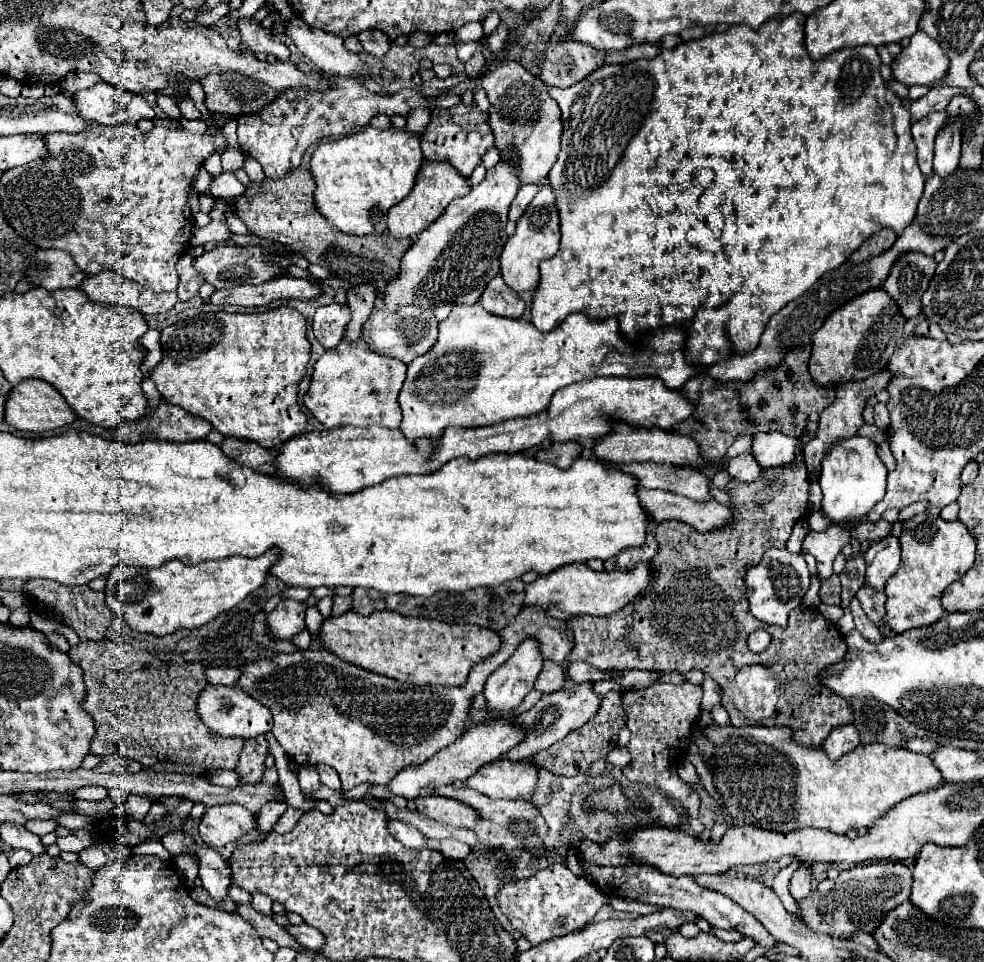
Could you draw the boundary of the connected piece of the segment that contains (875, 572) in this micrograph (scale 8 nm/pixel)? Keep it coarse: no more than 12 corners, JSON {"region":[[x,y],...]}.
{"region":[[886,536],[864,552],[866,584],[884,588],[900,566],[900,540]]}

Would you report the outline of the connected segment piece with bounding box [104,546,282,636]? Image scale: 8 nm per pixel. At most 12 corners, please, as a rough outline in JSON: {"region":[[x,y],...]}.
{"region":[[282,550],[116,566],[106,602],[132,630],[200,628],[264,586]]}

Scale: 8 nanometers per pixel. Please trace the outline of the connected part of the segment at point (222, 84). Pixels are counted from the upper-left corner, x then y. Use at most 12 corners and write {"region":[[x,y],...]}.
{"region":[[208,74],[206,106],[234,118],[260,114],[278,90],[244,74]]}

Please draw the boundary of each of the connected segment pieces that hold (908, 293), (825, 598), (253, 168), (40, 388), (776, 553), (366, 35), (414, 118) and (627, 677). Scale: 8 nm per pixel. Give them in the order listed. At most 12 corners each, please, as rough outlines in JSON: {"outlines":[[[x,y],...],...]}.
{"outlines":[[[920,252],[898,256],[882,288],[902,316],[920,314],[920,298],[936,260]],[[840,578],[820,582],[820,600],[840,604]],[[244,158],[244,172],[254,182],[264,180],[262,166],[250,158]],[[36,378],[14,386],[4,420],[46,432],[76,414],[62,394]],[[772,548],[744,576],[750,612],[786,626],[810,586],[802,554]],[[380,30],[358,34],[360,44],[372,56],[384,56],[390,40]],[[430,110],[408,114],[404,130],[420,136],[430,122]],[[620,672],[612,680],[624,690],[652,684],[662,672]]]}

